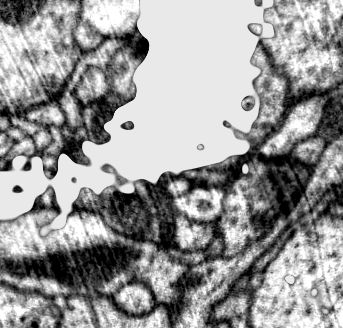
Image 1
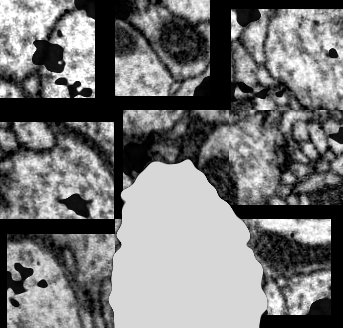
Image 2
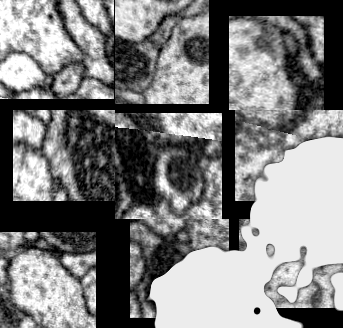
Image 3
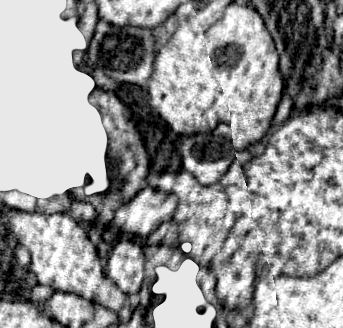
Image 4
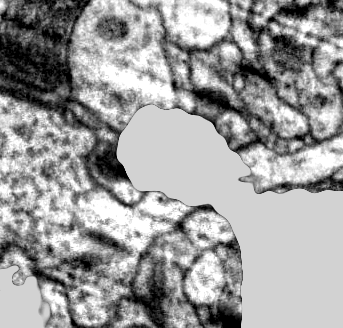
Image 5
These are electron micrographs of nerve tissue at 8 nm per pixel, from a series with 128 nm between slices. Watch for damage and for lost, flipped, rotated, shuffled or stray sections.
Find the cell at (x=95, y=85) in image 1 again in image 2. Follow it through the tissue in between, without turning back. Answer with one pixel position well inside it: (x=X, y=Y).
(x=245, y=66)

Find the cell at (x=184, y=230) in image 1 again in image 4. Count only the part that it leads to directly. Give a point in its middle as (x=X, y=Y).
(x=144, y=214)

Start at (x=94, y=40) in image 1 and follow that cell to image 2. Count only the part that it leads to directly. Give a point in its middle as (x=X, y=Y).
(x=254, y=38)

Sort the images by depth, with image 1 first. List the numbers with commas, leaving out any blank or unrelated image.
1, 2, 3, 4, 5

